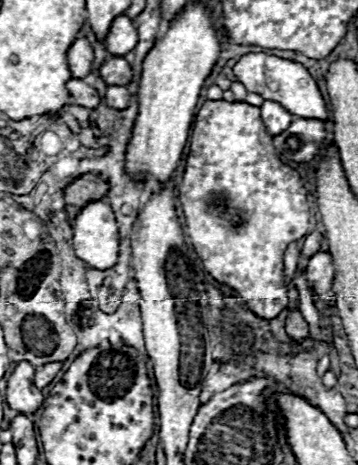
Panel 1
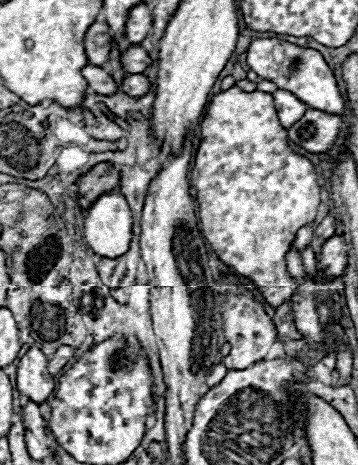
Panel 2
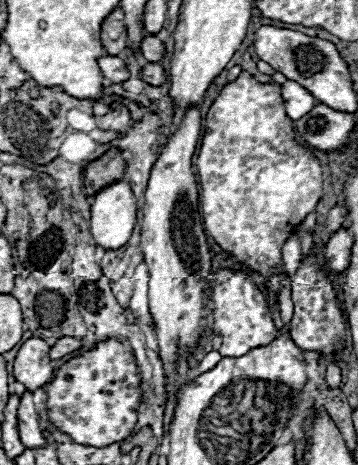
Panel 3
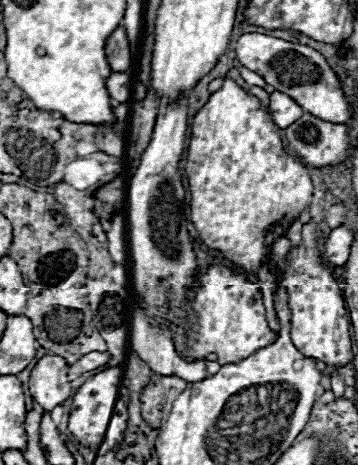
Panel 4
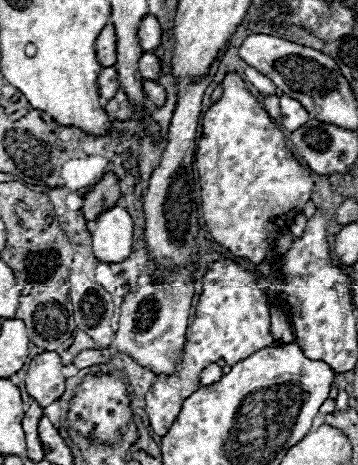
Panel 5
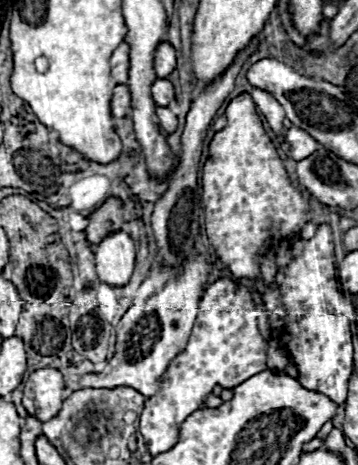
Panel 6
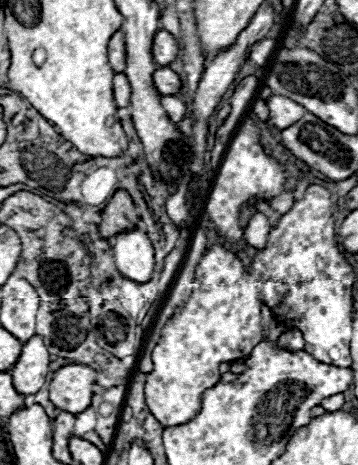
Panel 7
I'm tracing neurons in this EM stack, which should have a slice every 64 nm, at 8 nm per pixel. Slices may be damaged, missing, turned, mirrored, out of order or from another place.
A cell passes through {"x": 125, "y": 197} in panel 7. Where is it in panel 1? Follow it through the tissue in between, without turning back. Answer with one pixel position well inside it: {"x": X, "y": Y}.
{"x": 88, "y": 189}

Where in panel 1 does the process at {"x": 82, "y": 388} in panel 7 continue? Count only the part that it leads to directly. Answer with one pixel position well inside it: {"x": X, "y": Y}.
{"x": 24, "y": 396}

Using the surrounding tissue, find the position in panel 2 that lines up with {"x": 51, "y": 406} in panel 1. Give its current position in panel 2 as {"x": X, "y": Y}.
{"x": 58, "y": 390}

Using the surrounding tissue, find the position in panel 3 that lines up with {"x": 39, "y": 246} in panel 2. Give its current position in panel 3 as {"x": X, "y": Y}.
{"x": 43, "y": 231}

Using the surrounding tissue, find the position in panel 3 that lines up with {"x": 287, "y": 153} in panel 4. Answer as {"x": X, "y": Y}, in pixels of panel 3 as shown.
{"x": 298, "y": 146}

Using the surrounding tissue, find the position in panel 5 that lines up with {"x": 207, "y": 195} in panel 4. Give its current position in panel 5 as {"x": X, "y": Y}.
{"x": 216, "y": 197}

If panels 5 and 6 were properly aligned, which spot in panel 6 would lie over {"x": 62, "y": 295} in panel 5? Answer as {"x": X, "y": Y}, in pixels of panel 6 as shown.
{"x": 61, "y": 312}

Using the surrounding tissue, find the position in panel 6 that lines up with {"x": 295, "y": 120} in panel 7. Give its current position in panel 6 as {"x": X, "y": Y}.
{"x": 311, "y": 153}

